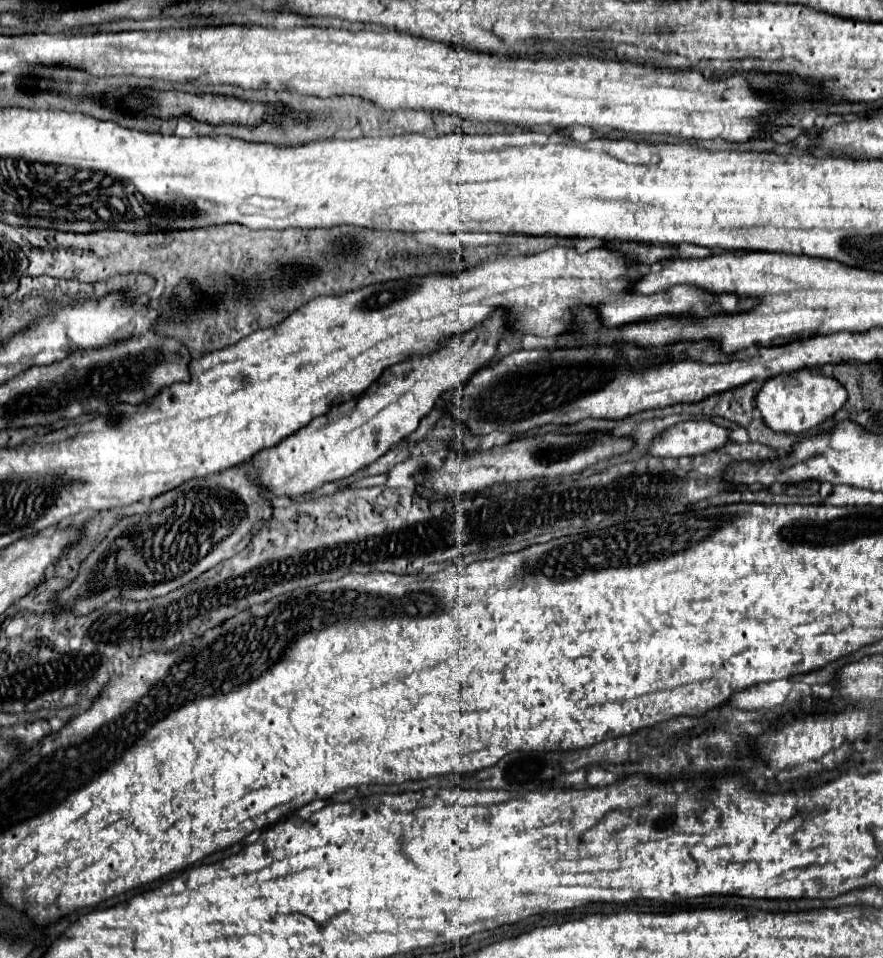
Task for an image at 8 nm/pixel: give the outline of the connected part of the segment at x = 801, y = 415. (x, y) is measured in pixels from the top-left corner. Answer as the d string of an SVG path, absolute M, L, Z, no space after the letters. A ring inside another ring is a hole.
M799 369L795 373L767 379L755 397L755 405L761 411L763 423L769 429L785 431L785 433L805 433L821 425L835 411L839 411L845 403L845 397L847 397L845 387L837 379L825 377L819 371Z

